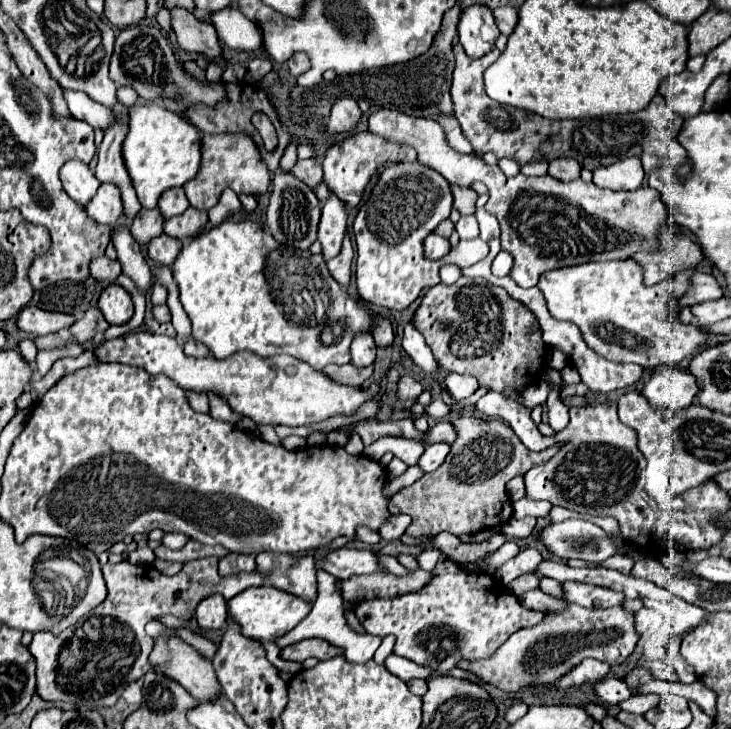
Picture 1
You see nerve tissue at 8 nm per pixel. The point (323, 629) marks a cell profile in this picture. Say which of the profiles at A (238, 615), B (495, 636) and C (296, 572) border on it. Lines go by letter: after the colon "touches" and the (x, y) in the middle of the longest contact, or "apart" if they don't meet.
A: touches (295, 626)
B: touches (372, 634)
C: touches (316, 587)

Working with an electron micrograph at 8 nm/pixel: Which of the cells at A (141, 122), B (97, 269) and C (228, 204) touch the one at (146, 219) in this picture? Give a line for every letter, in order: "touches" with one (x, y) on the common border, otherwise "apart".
A: touches (148, 208)
B: apart
C: apart

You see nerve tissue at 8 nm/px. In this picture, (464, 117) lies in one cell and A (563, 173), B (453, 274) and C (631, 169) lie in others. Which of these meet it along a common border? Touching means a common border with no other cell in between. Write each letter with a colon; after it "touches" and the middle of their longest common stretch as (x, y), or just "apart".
A: touches (567, 157)
B: apart
C: touches (615, 161)

